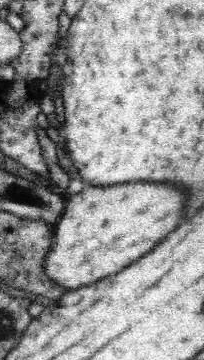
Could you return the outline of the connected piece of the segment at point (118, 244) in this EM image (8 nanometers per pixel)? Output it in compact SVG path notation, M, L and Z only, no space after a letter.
M136 183L124 184L122 186L110 186L108 188L92 186L92 188L83 188L75 195L70 194L66 196L64 211L60 219L52 226L52 240L50 240L50 246L48 246L46 254L44 254L44 262L42 262L42 265L44 265L44 268L42 268L44 269L44 275L46 275L51 282L54 282L61 290L68 292L80 290L80 288L84 288L84 286L90 286L94 284L94 282L100 282L100 280L124 270L124 267L130 266L130 264L136 262L136 259L140 258L140 256L144 256L146 252L152 250L166 234L172 232L172 230L178 226L178 222L180 222L180 218L182 218L182 204L184 204L184 192L182 192L182 190L176 190L174 186L166 186L166 184Z

